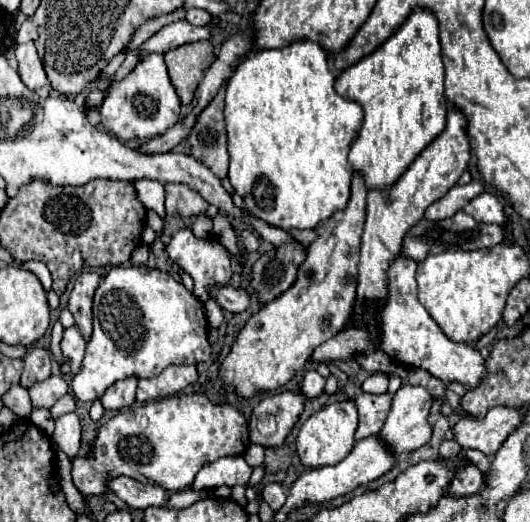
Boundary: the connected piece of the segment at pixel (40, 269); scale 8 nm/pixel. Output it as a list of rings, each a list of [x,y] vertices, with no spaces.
[[[31,260],[31,262],[25,262],[23,264],[23,268],[33,268],[33,272],[35,272],[35,276],[41,280],[41,284],[43,284],[43,288],[49,292],[51,290],[51,274],[49,274],[49,270],[47,270],[47,266],[43,264],[43,262],[37,262],[37,260]]]

